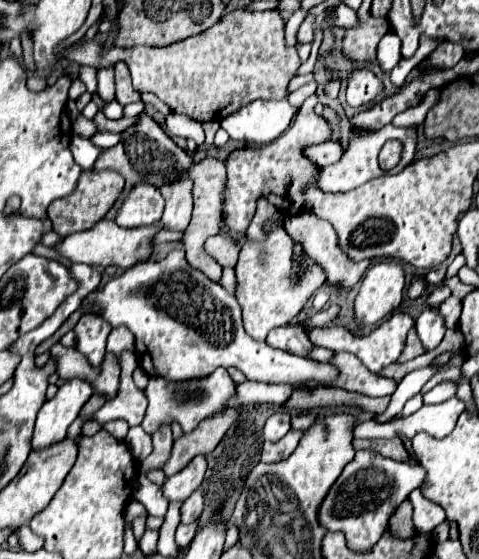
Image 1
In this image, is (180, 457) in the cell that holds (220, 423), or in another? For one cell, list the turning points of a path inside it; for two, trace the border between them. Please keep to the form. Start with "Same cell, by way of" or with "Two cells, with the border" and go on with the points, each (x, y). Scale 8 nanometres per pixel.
Same cell, by way of (203, 443)

